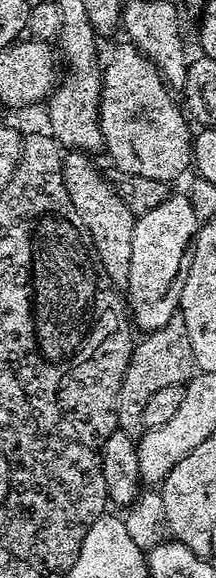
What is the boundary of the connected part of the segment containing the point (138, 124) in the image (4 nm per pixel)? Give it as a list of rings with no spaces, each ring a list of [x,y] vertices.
[[[132,42],[124,43],[125,44],[119,45],[118,48],[114,50],[113,57],[111,57],[109,61],[104,61],[103,71],[101,73],[101,129],[103,130],[103,136],[105,138],[104,151],[106,153],[109,152],[110,158],[113,159],[110,160],[112,167],[123,170],[127,174],[139,174],[139,178],[155,178],[156,180],[174,182],[173,180],[179,179],[185,171],[190,171],[193,163],[194,129],[189,129],[190,121],[187,119],[178,97],[177,100],[173,97],[176,95],[171,91],[169,85],[165,83],[165,80],[161,76],[161,71],[153,65]]]

